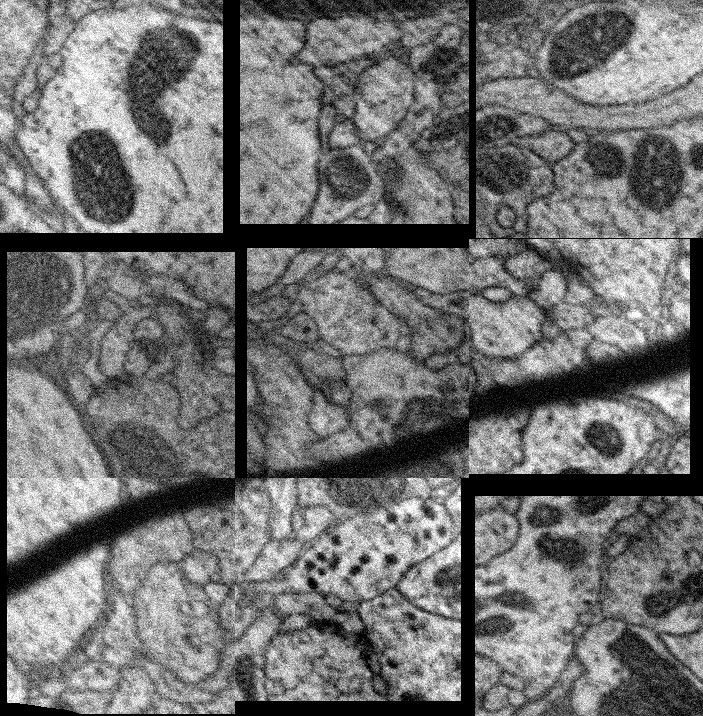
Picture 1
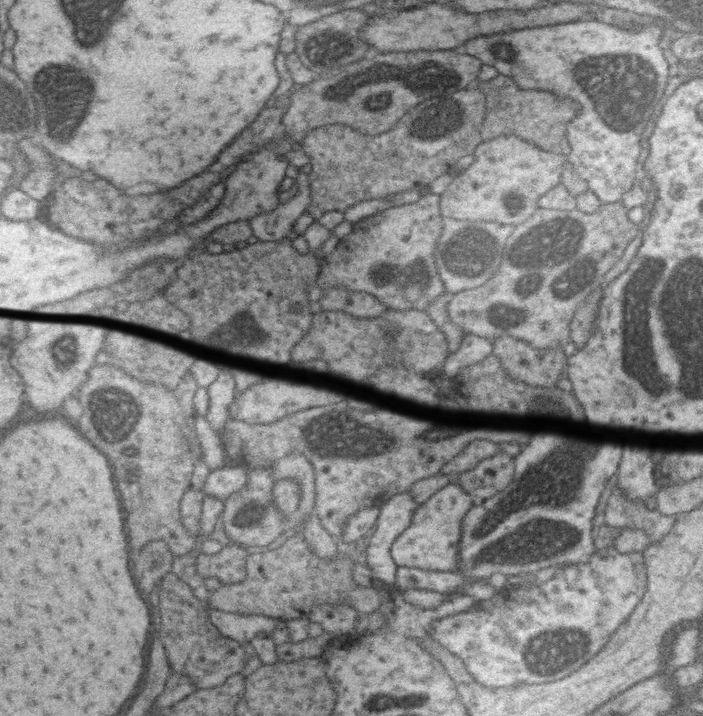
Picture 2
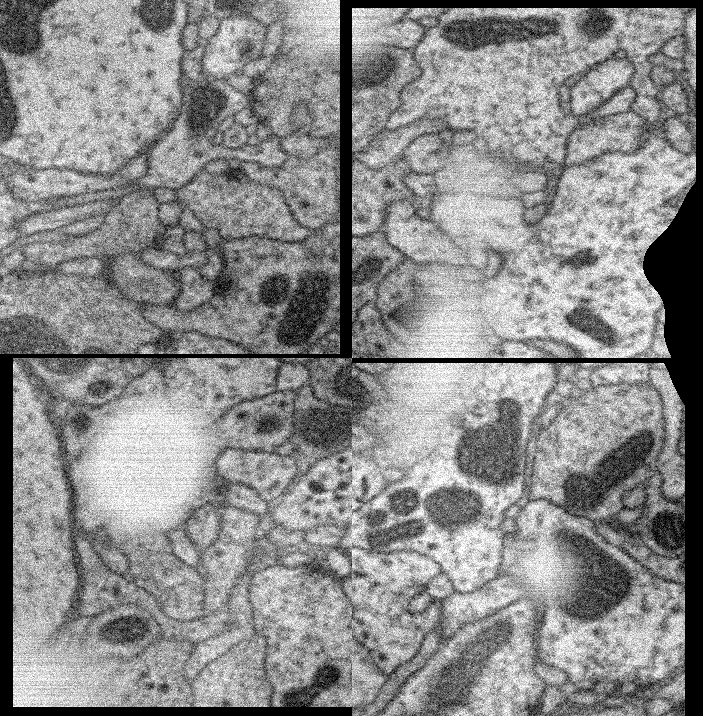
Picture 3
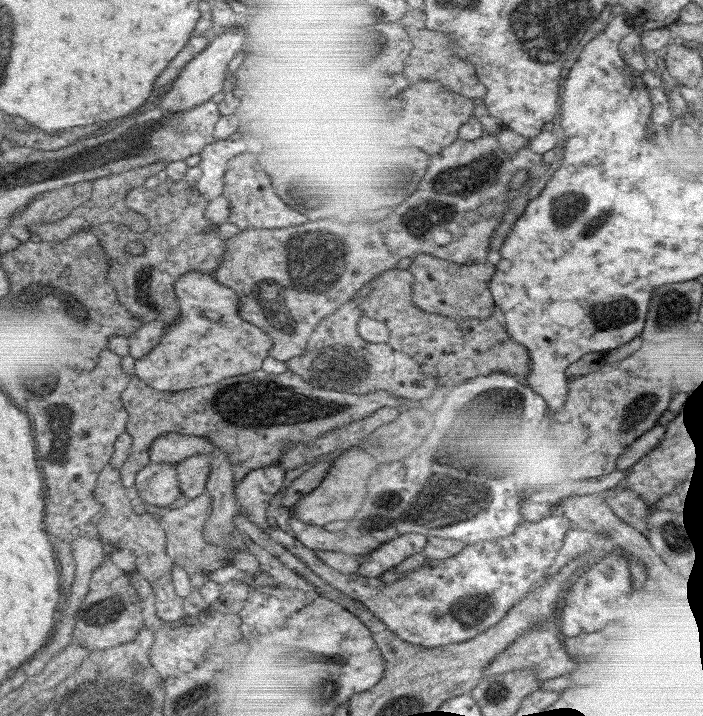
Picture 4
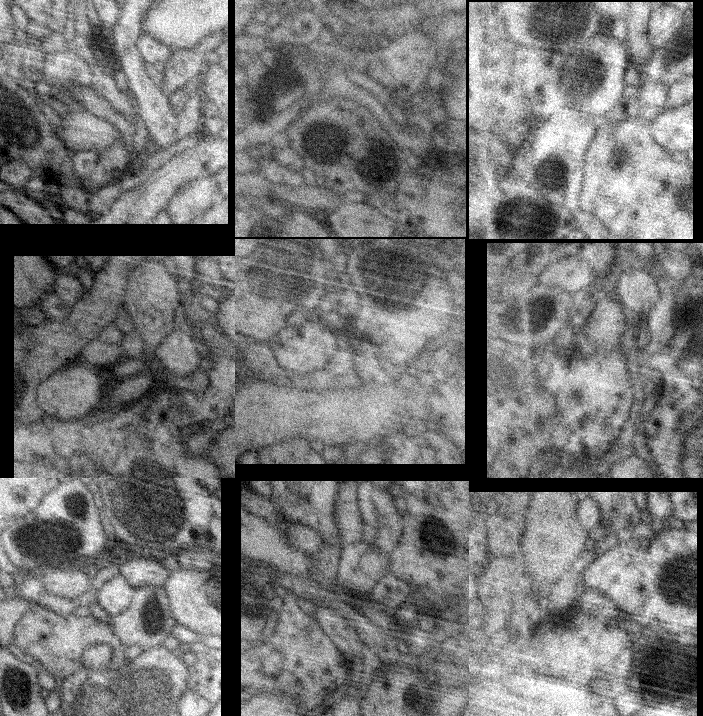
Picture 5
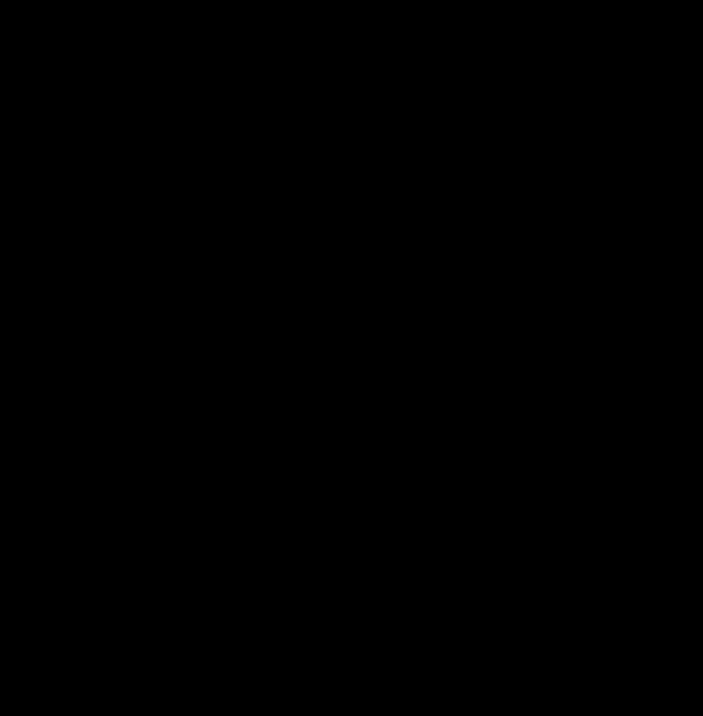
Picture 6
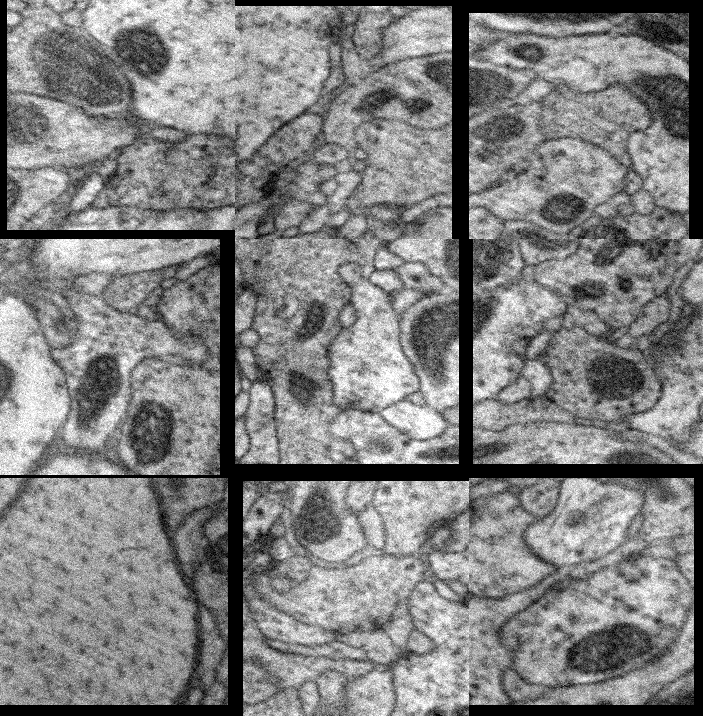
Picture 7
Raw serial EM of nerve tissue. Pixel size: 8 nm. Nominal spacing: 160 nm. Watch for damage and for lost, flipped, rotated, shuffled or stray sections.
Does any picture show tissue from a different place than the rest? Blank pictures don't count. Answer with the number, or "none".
5

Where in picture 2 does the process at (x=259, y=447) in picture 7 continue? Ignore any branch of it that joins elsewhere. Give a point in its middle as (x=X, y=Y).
(x=223, y=394)

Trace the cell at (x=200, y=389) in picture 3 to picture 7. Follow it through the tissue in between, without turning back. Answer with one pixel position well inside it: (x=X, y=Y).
(x=368, y=365)

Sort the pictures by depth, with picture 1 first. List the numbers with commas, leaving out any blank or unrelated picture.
1, 3, 4, 2, 7

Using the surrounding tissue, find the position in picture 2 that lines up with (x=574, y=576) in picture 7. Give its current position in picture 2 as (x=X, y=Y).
(x=534, y=567)

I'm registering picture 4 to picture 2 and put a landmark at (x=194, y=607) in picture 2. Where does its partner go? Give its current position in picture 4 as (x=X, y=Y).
(x=116, y=562)

